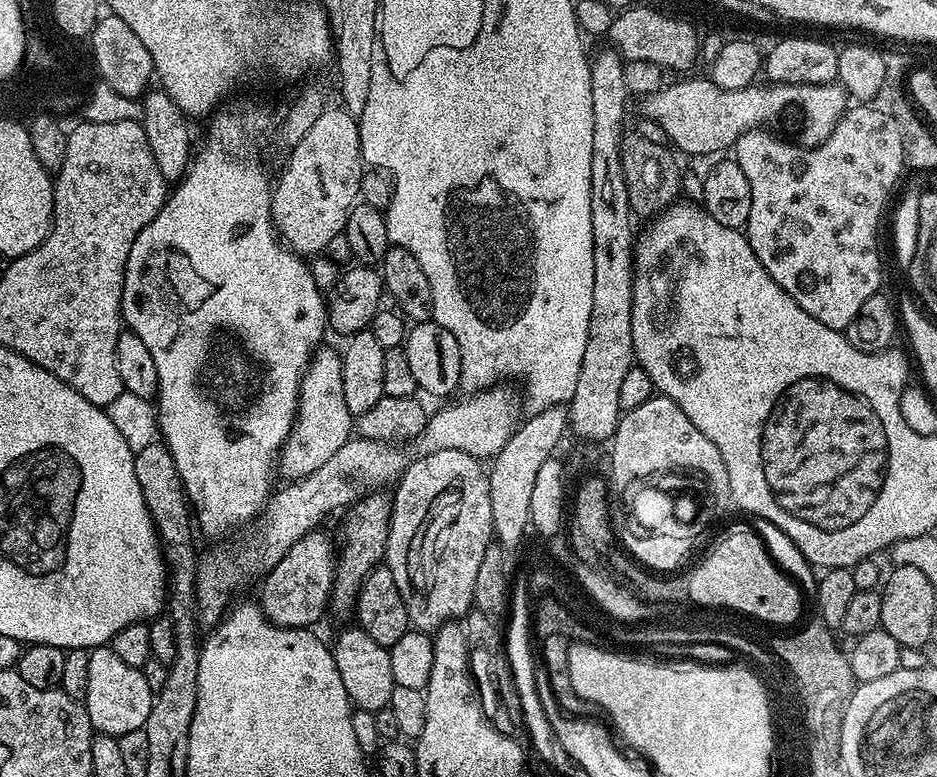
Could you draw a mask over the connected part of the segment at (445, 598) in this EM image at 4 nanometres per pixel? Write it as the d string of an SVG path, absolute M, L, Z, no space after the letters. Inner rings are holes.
M442 450L434 454L420 456L401 475L394 486L392 493L392 520L388 523L388 550L386 553L386 567L390 574L394 574L394 582L397 583L402 600L406 603L409 623L417 630L433 633L446 623L461 619L471 611L475 600L473 598L475 579L478 578L479 567L482 564L483 555L492 543L493 533L493 511L490 507L489 478L485 465L477 460L475 456L468 455L464 451Z

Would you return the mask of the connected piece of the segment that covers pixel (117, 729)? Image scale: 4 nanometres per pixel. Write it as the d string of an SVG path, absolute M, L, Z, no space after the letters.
M110 646L93 648L89 651L88 657L90 658L90 686L86 686L86 694L82 702L90 714L93 729L99 735L114 737L143 729L154 699L154 688L148 685L147 678L143 676L145 673L134 666L126 666L126 662L122 662L122 658L118 658L118 654L114 654L114 650Z

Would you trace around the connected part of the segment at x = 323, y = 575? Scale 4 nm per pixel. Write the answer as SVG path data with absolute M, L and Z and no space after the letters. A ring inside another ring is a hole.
M324 530L310 531L286 551L285 557L263 577L258 603L268 620L283 628L311 629L327 613L336 577L337 549Z

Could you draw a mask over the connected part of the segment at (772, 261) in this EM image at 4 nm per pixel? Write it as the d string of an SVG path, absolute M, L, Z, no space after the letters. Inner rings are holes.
M852 106L840 119L838 126L834 126L830 138L826 138L826 142L822 142L816 148L806 148L791 139L783 139L779 140L778 137L771 136L768 130L743 132L736 139L734 159L738 166L742 166L742 174L746 174L746 182L750 182L750 198L752 199L746 235L754 254L758 254L758 262L762 262L762 266L766 266L766 270L772 275L774 282L778 282L778 286L782 286L782 290L786 290L786 294L790 294L790 298L794 298L794 302L798 302L798 306L802 306L802 310L806 310L806 314L810 314L818 322L822 322L822 326L844 330L847 329L850 322L854 322L854 318L858 314L858 310L862 310L866 298L875 296L881 291L880 244L876 241L876 235L880 232L880 219L884 216L888 195L891 194L892 187L895 186L896 179L900 176L900 171L904 172L906 168L902 152L902 135L899 134L898 124L889 111L873 106Z

